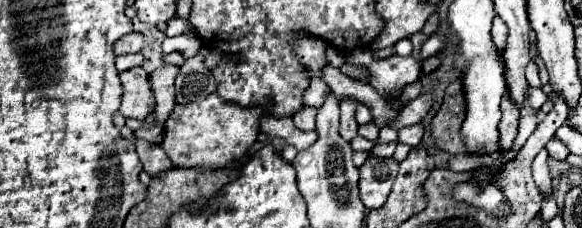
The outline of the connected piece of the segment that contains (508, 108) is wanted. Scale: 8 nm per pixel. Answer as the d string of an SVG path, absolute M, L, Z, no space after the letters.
M508 95L502 99L502 123L500 123L500 147L512 149L514 139L518 135L518 109L510 105Z

